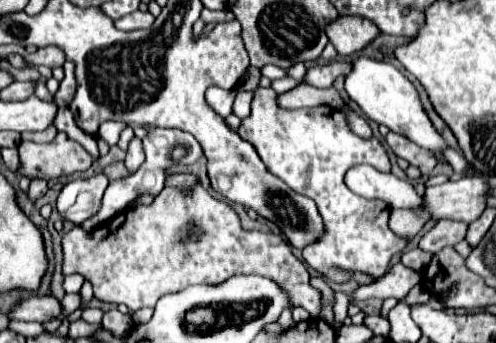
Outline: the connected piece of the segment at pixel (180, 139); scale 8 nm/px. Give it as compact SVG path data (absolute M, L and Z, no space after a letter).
M153 128L151 132L147 132L147 136L143 138L143 152L145 152L145 162L141 164L141 168L127 178L115 180L109 184L109 190L105 190L105 198L103 198L103 206L101 206L101 214L97 214L97 218L85 222L85 230L91 230L93 226L107 222L109 218L113 218L115 214L119 214L125 206L129 206L133 202L133 198L137 194L143 192L151 192L151 194L159 194L163 190L163 172L175 164L193 164L203 156L203 150L199 146L199 142L191 136L185 134L183 130L171 130L171 128Z

